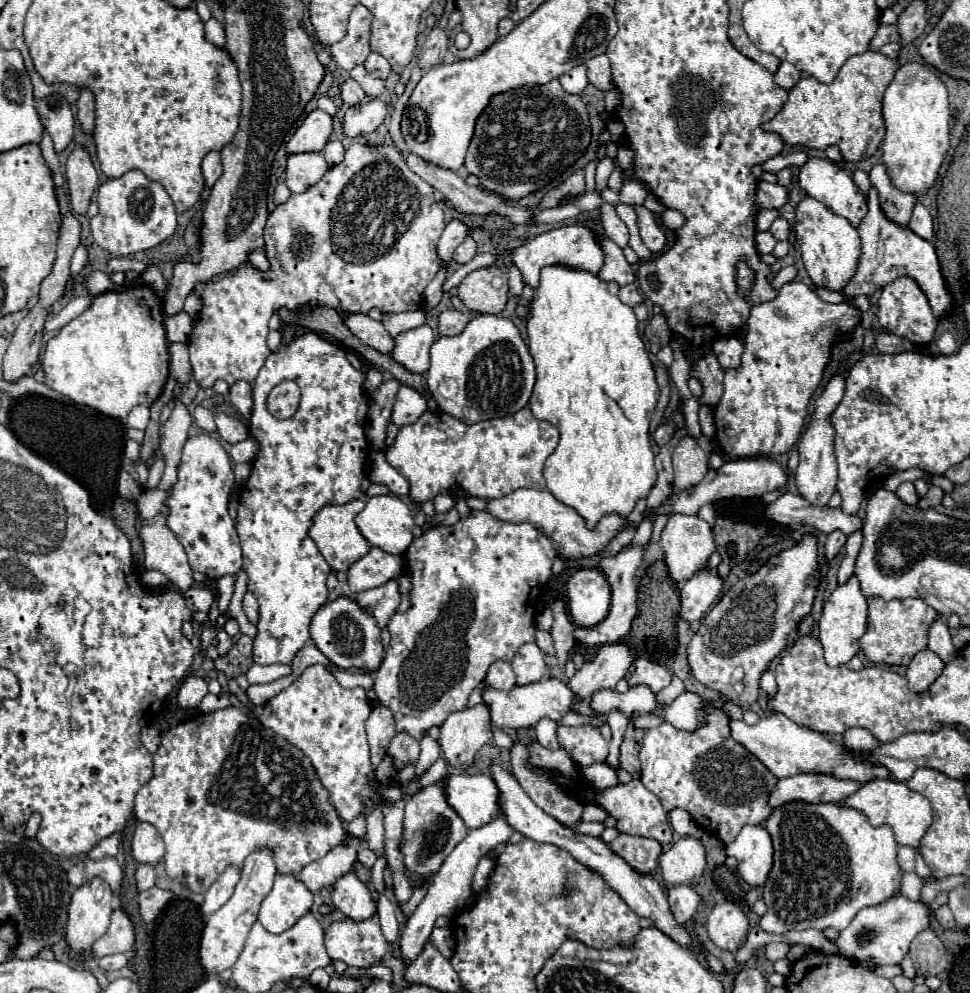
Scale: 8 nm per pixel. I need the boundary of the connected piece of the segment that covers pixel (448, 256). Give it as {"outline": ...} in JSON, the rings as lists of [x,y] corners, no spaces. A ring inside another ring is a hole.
{"outline":[[[452,220],[446,224],[444,228],[444,234],[438,242],[438,258],[440,258],[440,264],[448,266],[452,262],[452,254],[456,250],[456,246],[460,246],[460,242],[468,236],[468,228],[464,222],[460,220]]]}

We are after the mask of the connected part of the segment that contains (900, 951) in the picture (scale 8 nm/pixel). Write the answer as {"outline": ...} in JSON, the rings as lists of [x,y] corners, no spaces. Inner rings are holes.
{"outline":[[[896,896],[892,900],[886,900],[884,904],[862,908],[852,920],[852,924],[840,932],[836,946],[840,948],[840,954],[852,960],[872,958],[876,964],[900,964],[910,950],[910,942],[922,930],[926,930],[928,924],[928,908],[922,902],[912,902],[904,896]]]}

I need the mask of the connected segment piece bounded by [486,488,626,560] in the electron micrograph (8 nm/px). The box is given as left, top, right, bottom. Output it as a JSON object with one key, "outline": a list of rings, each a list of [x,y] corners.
{"outline":[[[518,488],[508,496],[486,500],[486,506],[488,506],[486,510],[500,522],[520,524],[520,522],[528,520],[530,524],[534,524],[538,530],[542,530],[546,536],[550,536],[554,548],[564,560],[578,560],[578,558],[597,554],[598,550],[602,550],[608,544],[608,540],[614,538],[618,534],[618,530],[626,524],[626,518],[610,514],[598,522],[596,530],[588,530],[584,518],[578,516],[578,512],[574,508],[558,502],[548,490],[534,490],[534,488]]]}

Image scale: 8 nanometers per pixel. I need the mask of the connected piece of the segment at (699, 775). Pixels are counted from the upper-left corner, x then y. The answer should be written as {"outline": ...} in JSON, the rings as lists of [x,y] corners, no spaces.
{"outline":[[[706,704],[704,714],[706,716],[702,726],[692,732],[676,730],[668,722],[660,724],[658,728],[646,730],[640,748],[640,764],[642,764],[640,780],[650,792],[654,792],[660,798],[666,812],[682,808],[692,814],[698,826],[716,834],[724,844],[730,844],[738,836],[742,826],[762,824],[770,816],[772,810],[768,806],[768,796],[776,784],[776,776],[754,754],[750,754],[742,744],[738,744],[730,736],[730,718],[722,708]]]}

